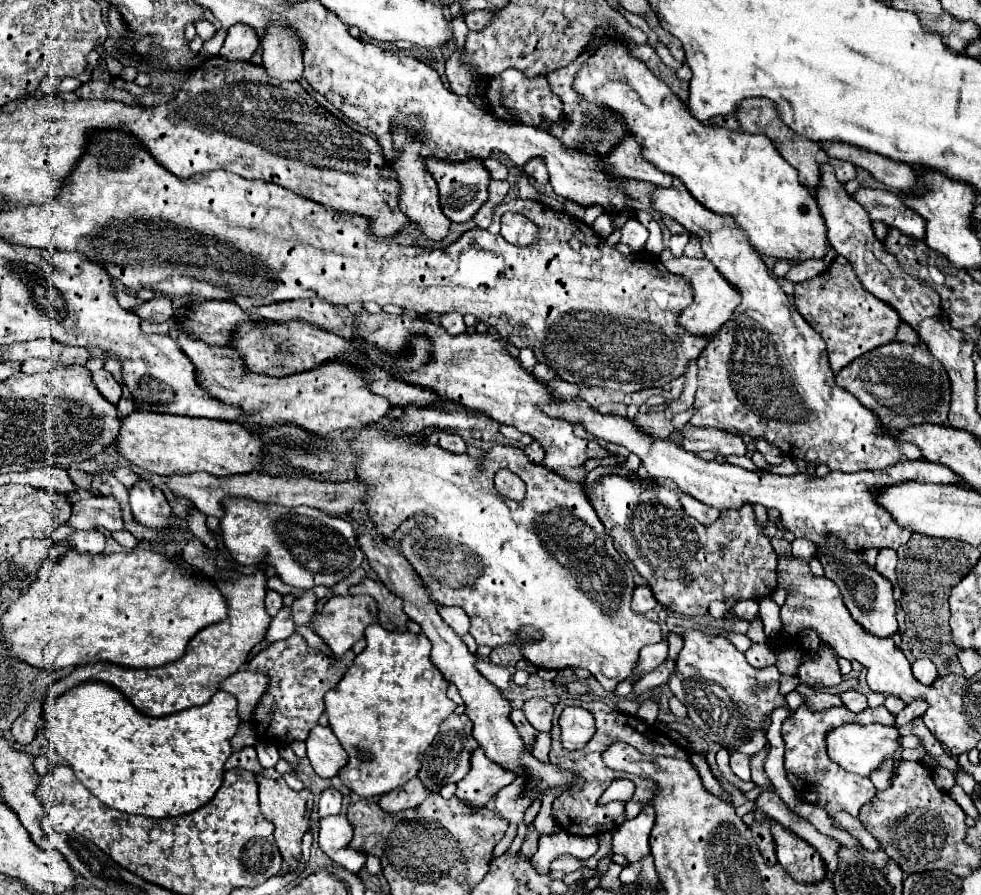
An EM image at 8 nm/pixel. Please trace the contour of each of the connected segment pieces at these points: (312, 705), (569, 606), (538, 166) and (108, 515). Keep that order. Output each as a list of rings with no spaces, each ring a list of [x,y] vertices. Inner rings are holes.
[[[296,632],[285,640],[273,642],[267,650],[253,656],[243,666],[243,670],[265,672],[269,676],[269,688],[255,706],[253,710],[255,722],[251,722],[259,738],[273,740],[275,736],[277,740],[285,740],[281,744],[291,744],[293,740],[305,742],[309,730],[317,724],[317,718],[325,710],[323,702],[325,692],[335,688],[335,684],[339,684],[345,668],[351,666],[353,656],[355,656],[353,652],[347,652],[343,658],[333,660],[327,654],[307,646],[305,639]]]
[[[373,424],[373,426],[367,426],[367,428],[361,428],[361,432],[357,432],[351,440],[349,440],[349,446],[351,450],[355,452],[357,460],[357,480],[367,484],[367,498],[365,498],[365,504],[367,504],[367,514],[369,518],[373,520],[375,524],[375,532],[379,536],[391,536],[407,518],[415,518],[419,514],[423,516],[433,516],[435,518],[435,526],[433,528],[415,528],[413,532],[409,532],[407,536],[401,538],[399,542],[399,552],[407,558],[407,562],[411,564],[411,568],[415,568],[415,572],[421,576],[425,588],[429,590],[429,594],[433,594],[433,600],[439,602],[441,606],[459,606],[467,612],[469,620],[471,620],[471,628],[469,628],[469,634],[475,638],[477,646],[489,646],[489,648],[497,648],[505,642],[513,642],[515,640],[515,632],[521,628],[521,626],[533,626],[537,630],[543,632],[543,640],[533,644],[533,646],[525,646],[523,650],[523,656],[537,668],[545,668],[545,670],[561,670],[561,668],[569,668],[569,666],[581,666],[581,668],[587,668],[595,678],[597,682],[607,690],[607,692],[615,692],[617,684],[631,678],[633,676],[633,670],[639,662],[639,650],[647,644],[657,644],[663,640],[661,636],[661,628],[659,624],[652,620],[649,620],[647,616],[643,614],[635,614],[631,610],[631,594],[635,590],[635,584],[633,584],[633,574],[631,574],[631,568],[629,568],[629,560],[625,556],[621,556],[615,546],[613,546],[613,540],[607,536],[599,516],[595,514],[593,506],[589,504],[587,500],[587,494],[583,492],[581,484],[575,484],[575,482],[569,482],[561,476],[557,476],[553,470],[545,468],[545,466],[537,466],[537,464],[531,464],[525,456],[525,452],[517,446],[493,446],[487,454],[485,454],[485,460],[475,460],[473,456],[469,454],[453,454],[453,452],[447,452],[435,444],[427,444],[427,442],[405,442],[401,436],[395,436],[393,432],[381,428],[379,424]],[[499,468],[507,468],[511,470],[513,474],[517,474],[525,486],[527,486],[527,492],[525,492],[525,498],[521,502],[513,502],[505,496],[501,496],[495,486],[493,486],[493,476]]]
[[[533,158],[531,162],[527,162],[527,166],[525,166],[525,174],[531,176],[531,178],[533,178],[537,184],[541,184],[541,186],[547,186],[547,184],[549,184],[547,166],[545,166],[543,160],[539,160],[539,158]]]
[[[113,496],[81,498],[73,504],[71,518],[67,522],[75,530],[123,530],[121,506]]]

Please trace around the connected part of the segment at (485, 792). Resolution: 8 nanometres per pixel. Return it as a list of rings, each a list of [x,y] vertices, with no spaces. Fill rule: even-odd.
[[[481,748],[471,754],[471,770],[457,784],[455,796],[469,806],[485,806],[503,786],[517,778],[515,772],[489,760]]]

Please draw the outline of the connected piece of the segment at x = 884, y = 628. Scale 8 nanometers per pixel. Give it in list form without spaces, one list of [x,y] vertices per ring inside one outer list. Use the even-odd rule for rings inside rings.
[[[827,540],[827,548],[817,548],[817,560],[821,562],[825,574],[831,582],[837,584],[841,590],[843,602],[847,604],[851,616],[873,636],[887,638],[897,632],[897,620],[895,620],[895,598],[893,588],[887,578],[883,578],[879,572],[875,572],[859,554],[847,552],[839,540]]]

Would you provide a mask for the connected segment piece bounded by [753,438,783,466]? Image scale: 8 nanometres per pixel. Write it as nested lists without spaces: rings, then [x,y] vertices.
[[[755,438],[753,444],[755,444],[755,450],[761,452],[769,464],[779,466],[779,464],[783,462],[783,454],[781,454],[781,450],[775,448],[775,446],[771,446],[767,440],[759,440],[759,438]]]

